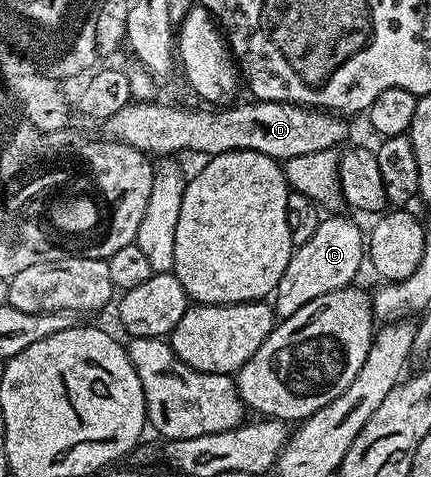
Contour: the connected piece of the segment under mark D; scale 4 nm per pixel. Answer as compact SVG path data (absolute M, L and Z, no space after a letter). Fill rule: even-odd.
M262 99L244 103L241 107L228 105L223 109L194 111L190 107L167 107L164 103L156 102L133 101L118 113L114 113L114 117L106 123L107 138L117 143L130 145L139 151L151 153L156 157L172 157L177 154L175 151L197 151L198 154L204 155L203 157L221 155L227 151L257 151L271 159L287 161L294 157L302 157L306 153L339 148L339 143L348 135L349 120L347 118L315 107L301 107L299 103L279 103Z

